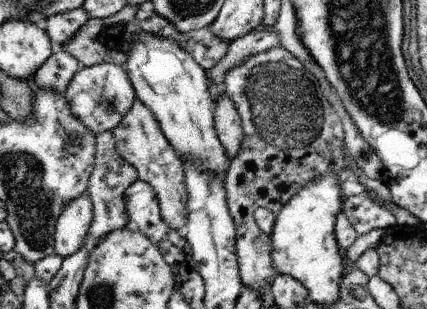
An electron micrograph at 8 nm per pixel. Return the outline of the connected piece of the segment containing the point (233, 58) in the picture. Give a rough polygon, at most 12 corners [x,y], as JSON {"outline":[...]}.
{"outline":[[261,26],[229,43],[222,61],[206,71],[222,87],[224,74],[250,56],[280,45],[273,27]]}

